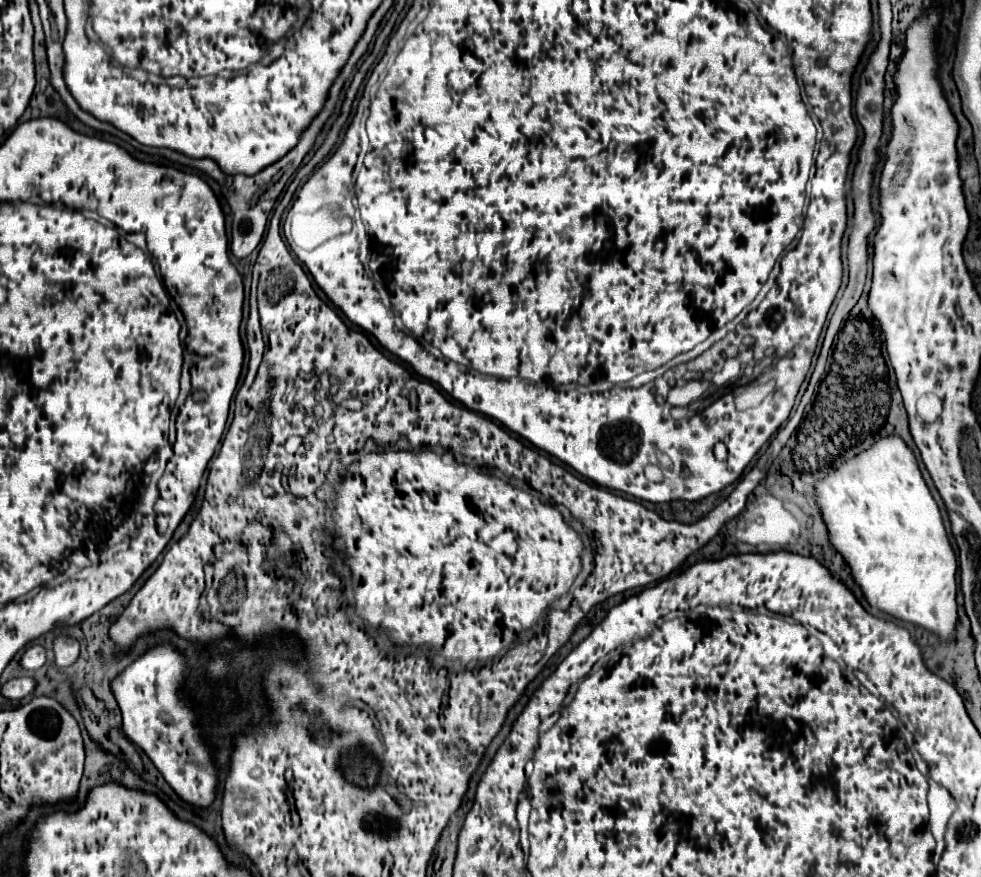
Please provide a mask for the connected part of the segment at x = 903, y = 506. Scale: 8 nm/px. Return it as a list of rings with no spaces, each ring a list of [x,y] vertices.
[[[898,434],[878,436],[878,440],[846,460],[814,484],[816,506],[828,530],[828,542],[850,568],[868,604],[892,618],[934,632],[942,642],[952,642],[958,624],[956,604],[956,554],[944,530],[940,508],[932,498],[912,448]]]

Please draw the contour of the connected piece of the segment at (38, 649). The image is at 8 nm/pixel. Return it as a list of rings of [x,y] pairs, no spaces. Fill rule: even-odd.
[[[32,646],[26,650],[26,654],[22,654],[22,660],[20,660],[22,668],[26,670],[38,670],[46,664],[46,648],[44,646]]]

